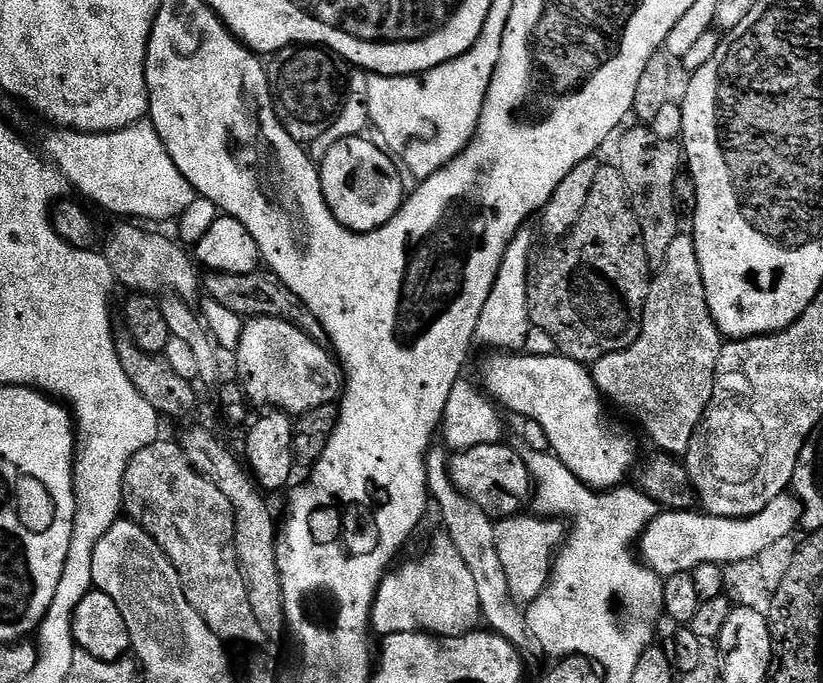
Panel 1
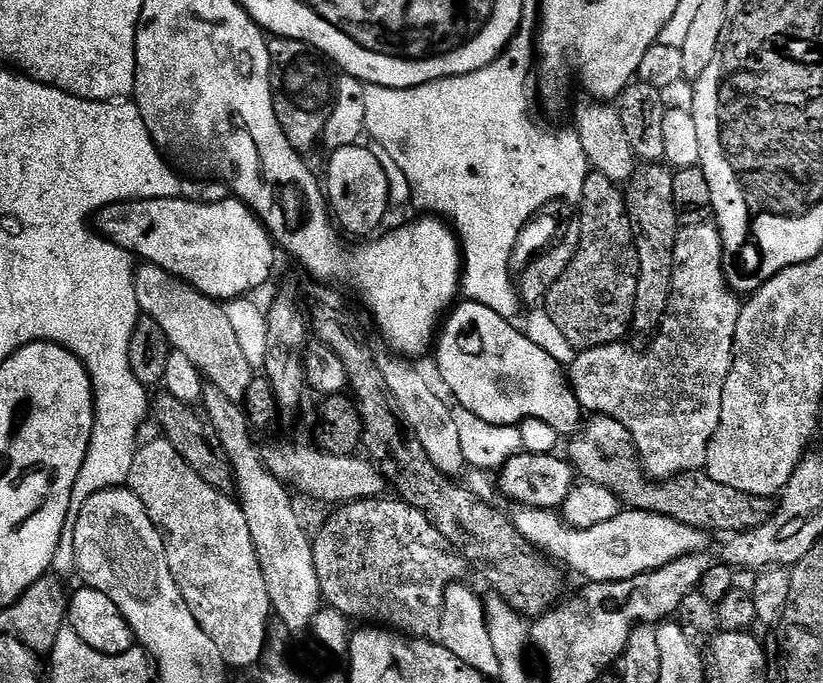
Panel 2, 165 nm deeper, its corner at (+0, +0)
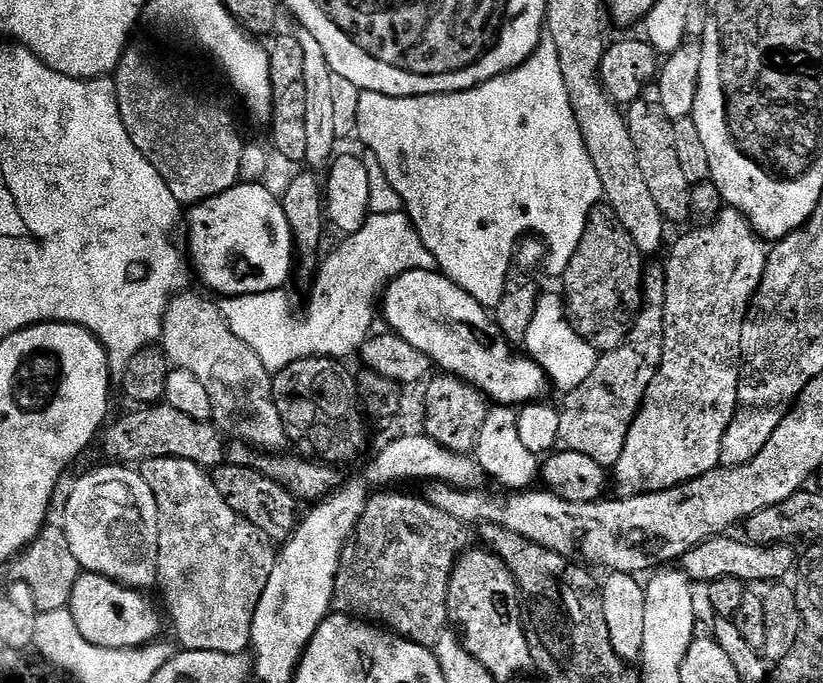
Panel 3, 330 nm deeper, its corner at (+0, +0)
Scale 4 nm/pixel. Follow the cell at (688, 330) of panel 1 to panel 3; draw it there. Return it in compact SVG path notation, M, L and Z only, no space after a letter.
M725 206L715 220L696 227L700 228L686 233L672 249L667 249L662 366L658 366L658 374L654 374L654 382L650 382L640 404L640 413L630 426L630 434L626 434L622 458L618 458L614 465L615 495L620 498L641 496L643 492L661 492L721 467L722 438L736 413L740 389L742 326L762 282L769 249L765 241L756 235L752 223L736 208Z

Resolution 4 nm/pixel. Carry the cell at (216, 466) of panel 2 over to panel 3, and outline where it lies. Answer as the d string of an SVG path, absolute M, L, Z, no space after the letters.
M227 463L220 468L211 469L210 475L218 494L226 498L226 506L230 506L230 510L258 526L258 530L263 532L269 541L283 542L290 539L298 523L298 501L291 492L287 492L278 482L257 472L255 467L243 468L237 464Z

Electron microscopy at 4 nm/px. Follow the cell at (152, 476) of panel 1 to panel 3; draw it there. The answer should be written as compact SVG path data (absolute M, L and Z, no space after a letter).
M154 458L143 461L142 475L146 486L154 494L154 502L158 502L158 581L159 591L164 591L164 600L168 603L168 612L172 615L172 624L176 627L176 636L180 639L181 649L193 652L194 650L210 650L211 652L221 652L222 654L247 653L252 642L252 623L254 622L254 610L262 598L262 590L266 590L266 582L270 582L270 570L274 570L276 552L273 545L269 543L263 532L258 530L246 518L242 518L230 506L226 506L226 498L218 494L218 489L214 487L211 475L205 469L198 467L194 462L186 462L182 458Z

